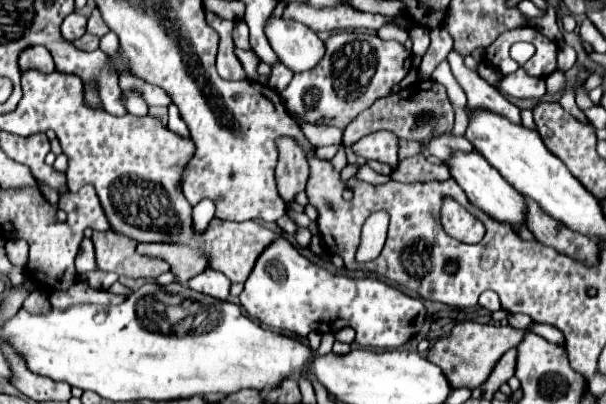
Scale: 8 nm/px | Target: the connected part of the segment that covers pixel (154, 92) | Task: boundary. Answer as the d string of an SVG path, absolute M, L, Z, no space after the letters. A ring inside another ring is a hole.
M121 79L123 89L135 89L143 95L143 99L150 106L168 106L171 99L162 88L149 84L141 79Z

